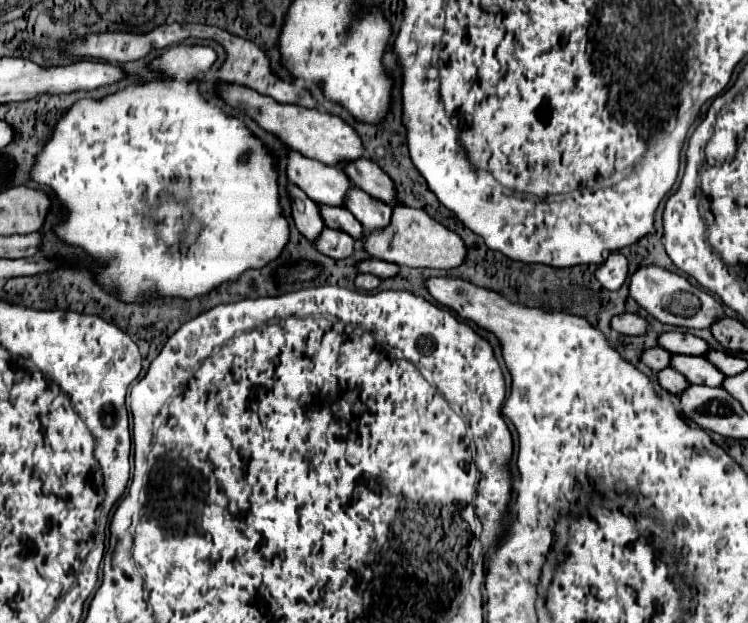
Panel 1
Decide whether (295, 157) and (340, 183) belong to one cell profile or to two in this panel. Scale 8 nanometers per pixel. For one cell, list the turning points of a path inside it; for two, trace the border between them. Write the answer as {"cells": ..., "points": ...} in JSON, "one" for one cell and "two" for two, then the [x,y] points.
{"cells":"one","points":[[317,175]]}

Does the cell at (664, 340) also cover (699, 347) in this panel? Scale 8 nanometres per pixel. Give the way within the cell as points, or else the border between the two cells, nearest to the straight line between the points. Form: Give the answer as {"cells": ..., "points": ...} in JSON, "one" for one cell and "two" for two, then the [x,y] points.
{"cells":"one","points":[[682,347]]}

